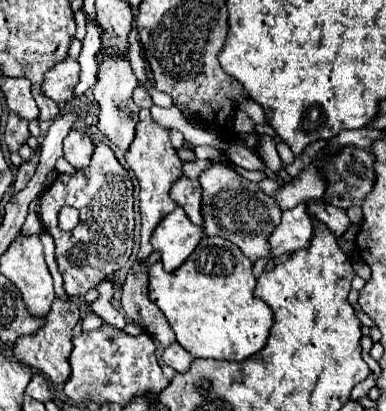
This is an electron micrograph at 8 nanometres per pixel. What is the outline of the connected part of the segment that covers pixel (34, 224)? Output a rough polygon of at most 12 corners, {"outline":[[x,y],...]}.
{"outline":[[40,199],[30,203],[28,217],[24,221],[22,235],[42,231],[40,223]]}

